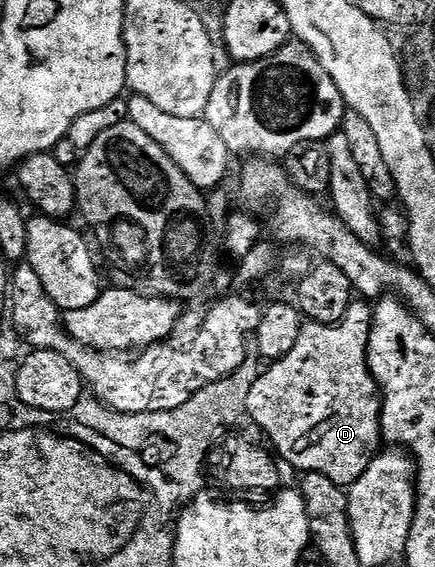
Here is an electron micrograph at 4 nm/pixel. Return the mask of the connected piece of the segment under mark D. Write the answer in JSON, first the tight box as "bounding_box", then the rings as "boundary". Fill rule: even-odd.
{"bounding_box":[247,298,381,486],"boundary":[[[355,298],[335,324],[304,323],[297,338],[297,346],[293,346],[289,354],[260,371],[247,399],[252,425],[256,429],[260,428],[271,439],[270,447],[284,465],[292,464],[293,467],[300,468],[300,473],[303,474],[325,474],[325,478],[340,486],[355,484],[357,478],[365,474],[369,462],[381,448],[379,385],[367,369],[367,343],[372,311],[372,305],[368,301]]]}

